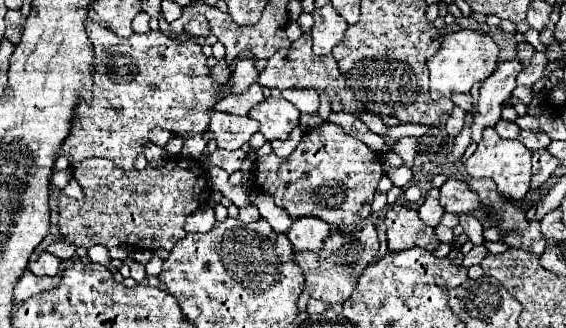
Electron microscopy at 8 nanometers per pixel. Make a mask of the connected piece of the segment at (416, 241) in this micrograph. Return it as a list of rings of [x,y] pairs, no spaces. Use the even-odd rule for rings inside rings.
[[[392,205],[384,217],[386,235],[388,235],[388,251],[398,253],[410,247],[424,247],[434,251],[440,241],[430,225],[422,223],[418,211],[408,205]]]

